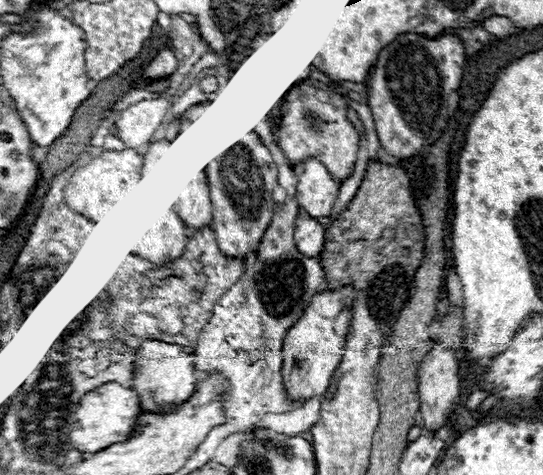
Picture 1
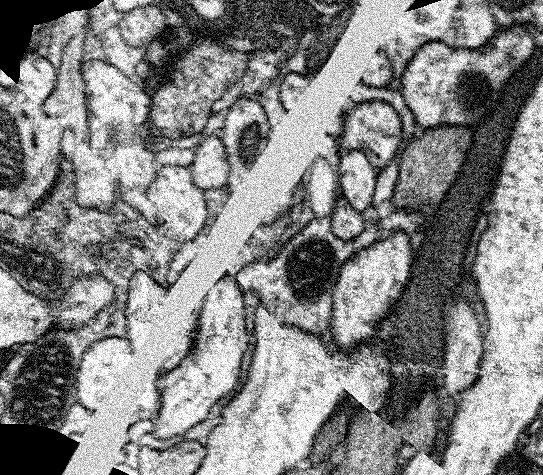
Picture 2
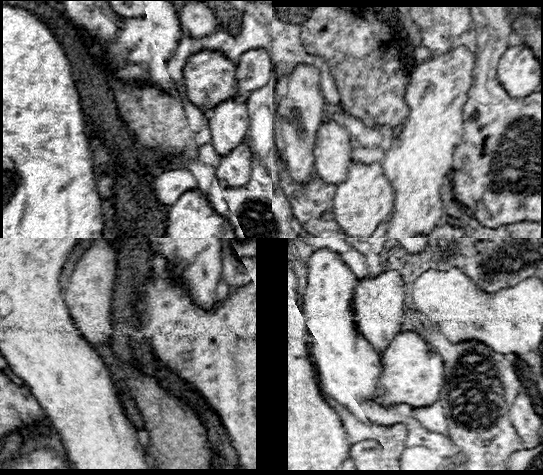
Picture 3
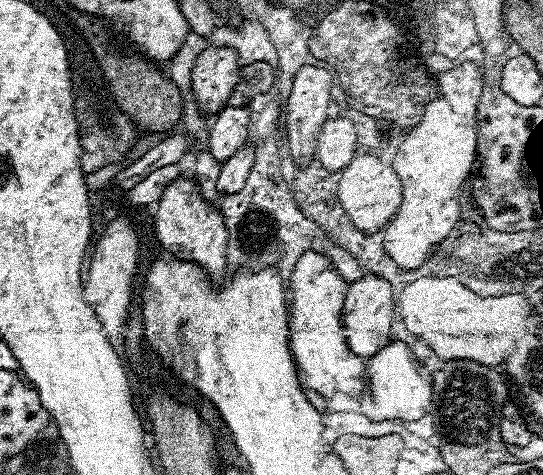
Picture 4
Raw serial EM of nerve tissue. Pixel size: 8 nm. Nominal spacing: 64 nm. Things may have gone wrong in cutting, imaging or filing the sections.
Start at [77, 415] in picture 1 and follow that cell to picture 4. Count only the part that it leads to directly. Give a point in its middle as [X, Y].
[398, 388]

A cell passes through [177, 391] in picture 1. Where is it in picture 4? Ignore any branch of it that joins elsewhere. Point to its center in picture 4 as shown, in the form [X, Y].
[368, 312]

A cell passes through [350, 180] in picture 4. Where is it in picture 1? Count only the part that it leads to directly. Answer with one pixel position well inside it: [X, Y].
[108, 191]

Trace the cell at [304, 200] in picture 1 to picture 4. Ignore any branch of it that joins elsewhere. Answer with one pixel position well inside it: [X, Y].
[231, 131]

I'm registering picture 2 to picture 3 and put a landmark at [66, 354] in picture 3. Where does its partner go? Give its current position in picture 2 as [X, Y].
[484, 396]

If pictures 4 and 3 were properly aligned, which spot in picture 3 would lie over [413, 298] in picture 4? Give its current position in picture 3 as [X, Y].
[422, 287]

